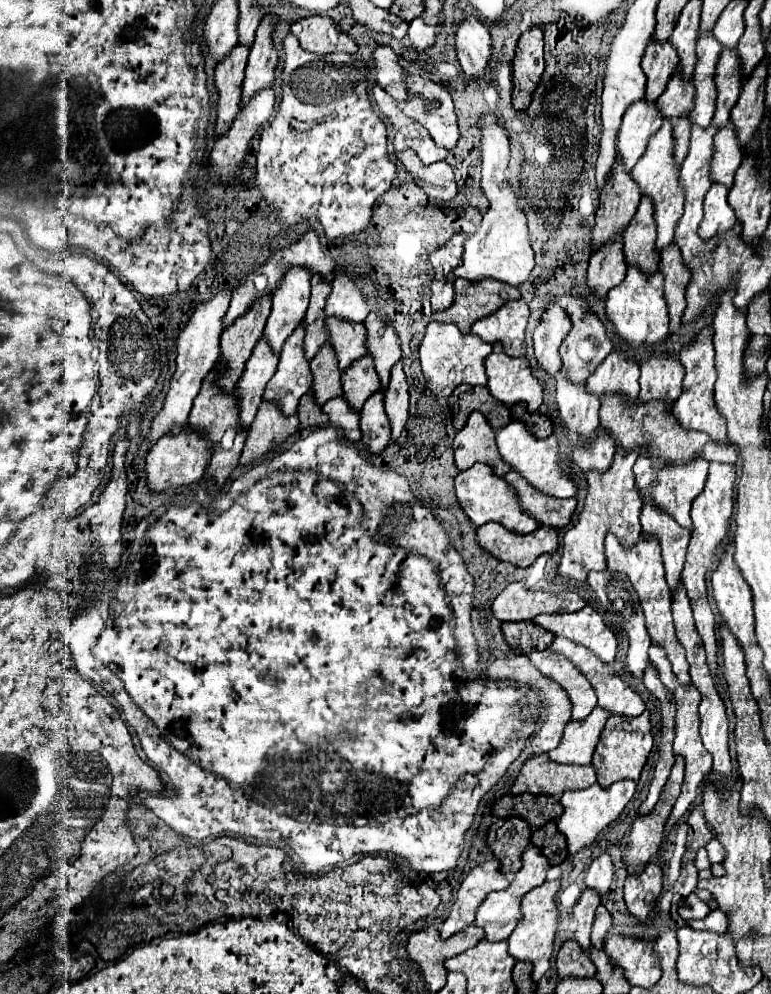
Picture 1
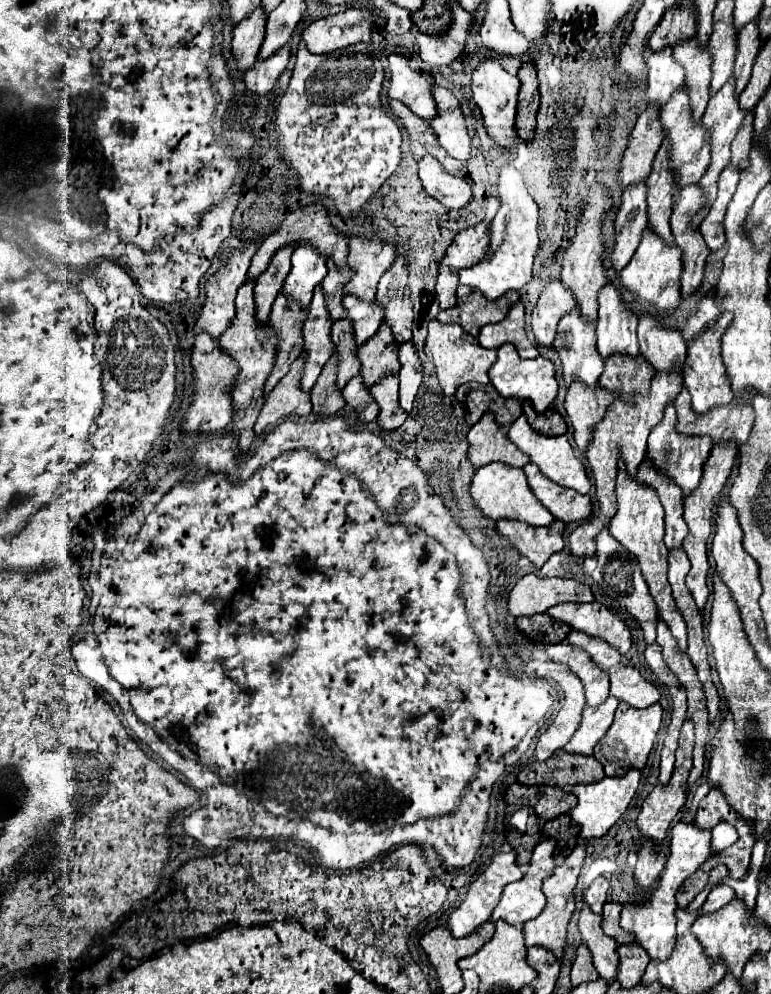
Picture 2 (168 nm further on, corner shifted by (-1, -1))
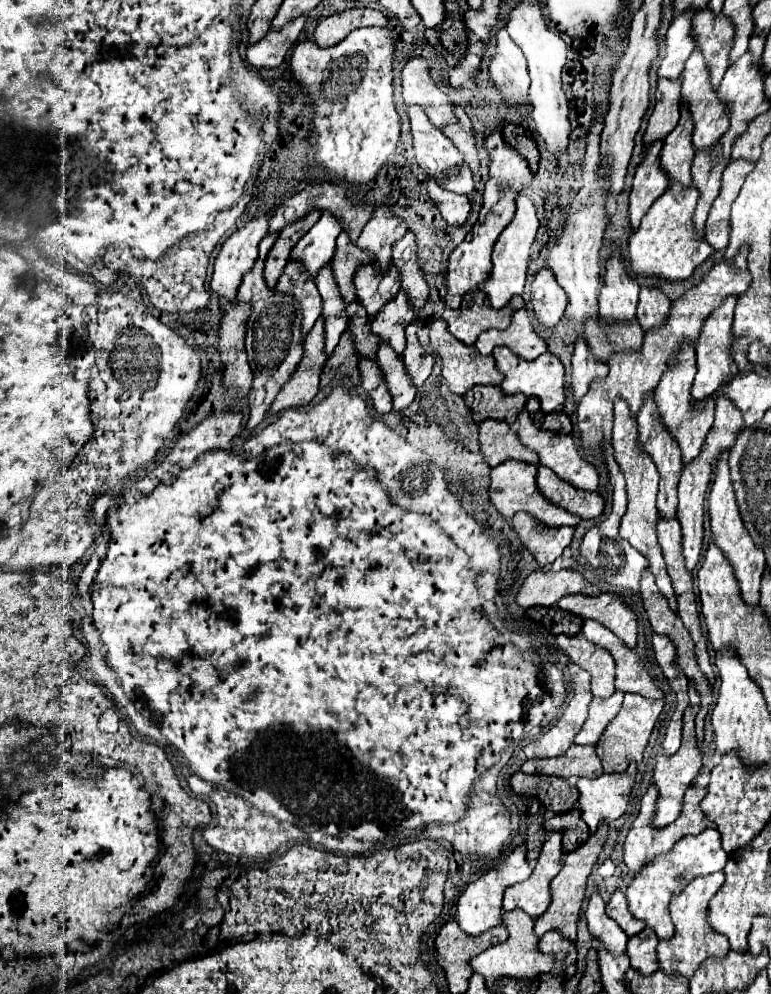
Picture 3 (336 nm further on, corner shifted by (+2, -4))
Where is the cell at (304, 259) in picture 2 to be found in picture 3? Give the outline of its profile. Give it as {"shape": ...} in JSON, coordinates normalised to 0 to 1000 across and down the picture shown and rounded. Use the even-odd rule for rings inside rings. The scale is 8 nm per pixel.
{"shape":[[[428,214],[418,216],[412,224],[384,244],[376,259],[389,265],[399,279],[410,279],[418,269],[423,269],[433,257],[436,238],[444,234],[444,226]]]}

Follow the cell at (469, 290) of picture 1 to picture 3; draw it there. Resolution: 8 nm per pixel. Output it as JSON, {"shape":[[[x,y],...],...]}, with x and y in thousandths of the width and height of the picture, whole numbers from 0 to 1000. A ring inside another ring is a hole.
{"shape":[[[607,293],[599,301],[594,313],[578,311],[573,321],[581,325],[581,333],[602,343],[604,347],[615,347],[620,337],[643,329],[656,331],[661,327],[664,315],[677,311],[680,303],[674,297],[664,299],[664,303],[651,311],[638,311],[625,293]]]}

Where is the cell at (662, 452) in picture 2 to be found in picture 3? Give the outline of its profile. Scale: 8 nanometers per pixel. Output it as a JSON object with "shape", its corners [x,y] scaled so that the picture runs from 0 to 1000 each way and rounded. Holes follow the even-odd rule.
{"shape":[[[887,347],[885,353],[879,353],[879,355],[877,355],[877,361],[869,363],[869,371],[856,381],[856,385],[848,393],[851,395],[848,401],[851,401],[851,409],[853,409],[853,420],[856,420],[859,428],[866,432],[866,436],[872,438],[872,442],[879,446],[879,450],[885,454],[885,466],[890,468],[898,462],[903,462],[903,458],[908,458],[913,442],[916,442],[918,434],[923,432],[926,405],[921,403],[911,413],[898,411],[895,389],[898,389],[898,383],[903,377],[903,357],[900,357],[900,351],[895,347]]]}

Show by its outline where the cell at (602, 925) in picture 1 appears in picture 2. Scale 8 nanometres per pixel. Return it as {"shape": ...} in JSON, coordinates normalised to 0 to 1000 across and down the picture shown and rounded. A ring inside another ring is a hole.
{"shape":[[[787,907],[782,911],[782,930],[780,932],[803,950],[818,950],[818,948],[824,948],[824,940],[821,938],[811,938],[803,932],[803,920],[805,920],[805,909],[803,907]]]}

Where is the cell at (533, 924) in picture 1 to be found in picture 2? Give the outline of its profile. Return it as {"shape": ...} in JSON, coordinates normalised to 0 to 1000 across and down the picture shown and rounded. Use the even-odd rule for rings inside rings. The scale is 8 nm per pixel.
{"shape":[[[754,847],[743,857],[741,861],[733,863],[730,869],[725,869],[720,873],[720,877],[704,887],[704,897],[709,901],[709,911],[707,915],[694,924],[694,926],[686,926],[681,928],[681,934],[678,934],[678,940],[681,940],[681,950],[684,952],[704,952],[715,958],[720,958],[720,962],[730,962],[730,954],[735,950],[735,930],[743,922],[743,915],[746,915],[746,903],[743,903],[743,895],[748,891],[748,883],[751,883],[751,875],[756,871],[756,865],[759,865],[759,851],[761,847]]]}

